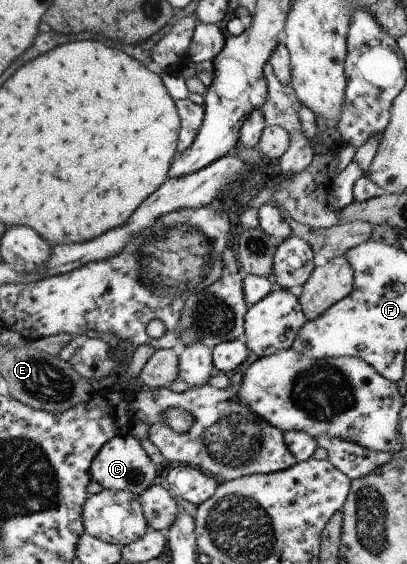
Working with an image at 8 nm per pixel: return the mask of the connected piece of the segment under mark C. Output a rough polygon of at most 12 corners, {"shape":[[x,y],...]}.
{"shape":[[135,437],[106,442],[90,466],[105,490],[138,496],[157,468]]}

